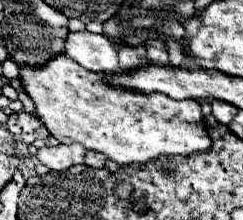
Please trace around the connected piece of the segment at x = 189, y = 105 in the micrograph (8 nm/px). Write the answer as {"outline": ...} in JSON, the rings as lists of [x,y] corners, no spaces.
{"outline":[[[65,54],[53,58],[37,70],[21,68],[21,82],[25,92],[35,102],[37,116],[45,122],[51,136],[55,136],[61,144],[79,142],[87,150],[105,154],[119,166],[147,164],[157,160],[159,156],[191,156],[197,152],[211,150],[213,140],[209,136],[207,126],[203,124],[201,104],[197,100],[173,100],[163,94],[137,94],[129,90],[115,90],[109,86],[109,78],[109,74],[85,70]]]}

